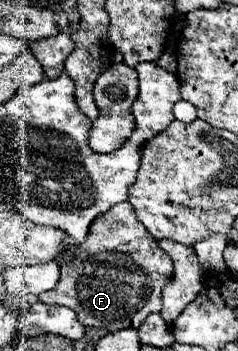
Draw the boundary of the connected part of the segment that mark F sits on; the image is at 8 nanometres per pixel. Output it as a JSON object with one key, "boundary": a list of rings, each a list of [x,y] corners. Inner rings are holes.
{"boundary":[[[125,201],[93,221],[87,235],[87,243],[83,245],[83,255],[77,255],[75,261],[71,261],[71,265],[61,267],[59,283],[55,285],[55,289],[41,293],[39,301],[49,305],[65,305],[73,309],[79,321],[89,327],[103,327],[107,331],[137,329],[147,319],[147,315],[159,313],[163,285],[171,281],[171,273],[173,273],[171,257],[167,257],[167,253],[159,249],[157,239],[151,237],[147,229],[143,229],[143,223],[137,221],[133,205]]]}

